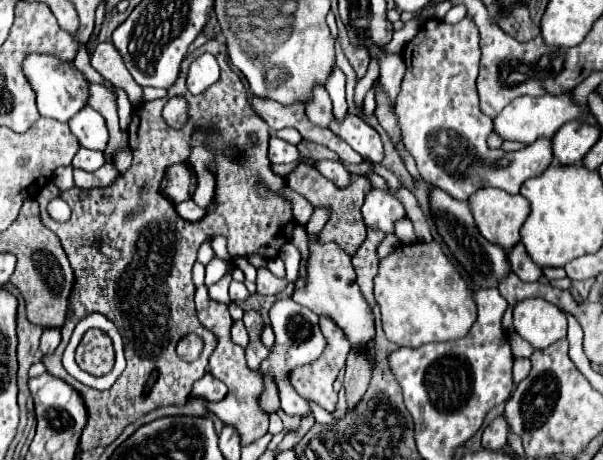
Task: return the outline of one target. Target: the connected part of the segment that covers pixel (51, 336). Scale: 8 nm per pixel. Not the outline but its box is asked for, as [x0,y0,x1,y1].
[40,328,60,354]

